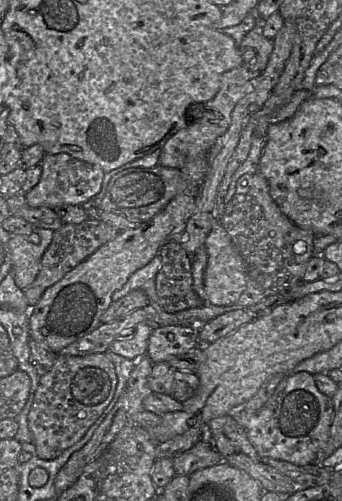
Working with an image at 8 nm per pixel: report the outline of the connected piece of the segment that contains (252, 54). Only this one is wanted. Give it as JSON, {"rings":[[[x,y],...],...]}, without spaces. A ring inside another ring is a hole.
{"rings":[[[260,26],[249,31],[239,43],[244,64],[254,72],[262,73],[273,51],[273,42],[263,35]]]}

